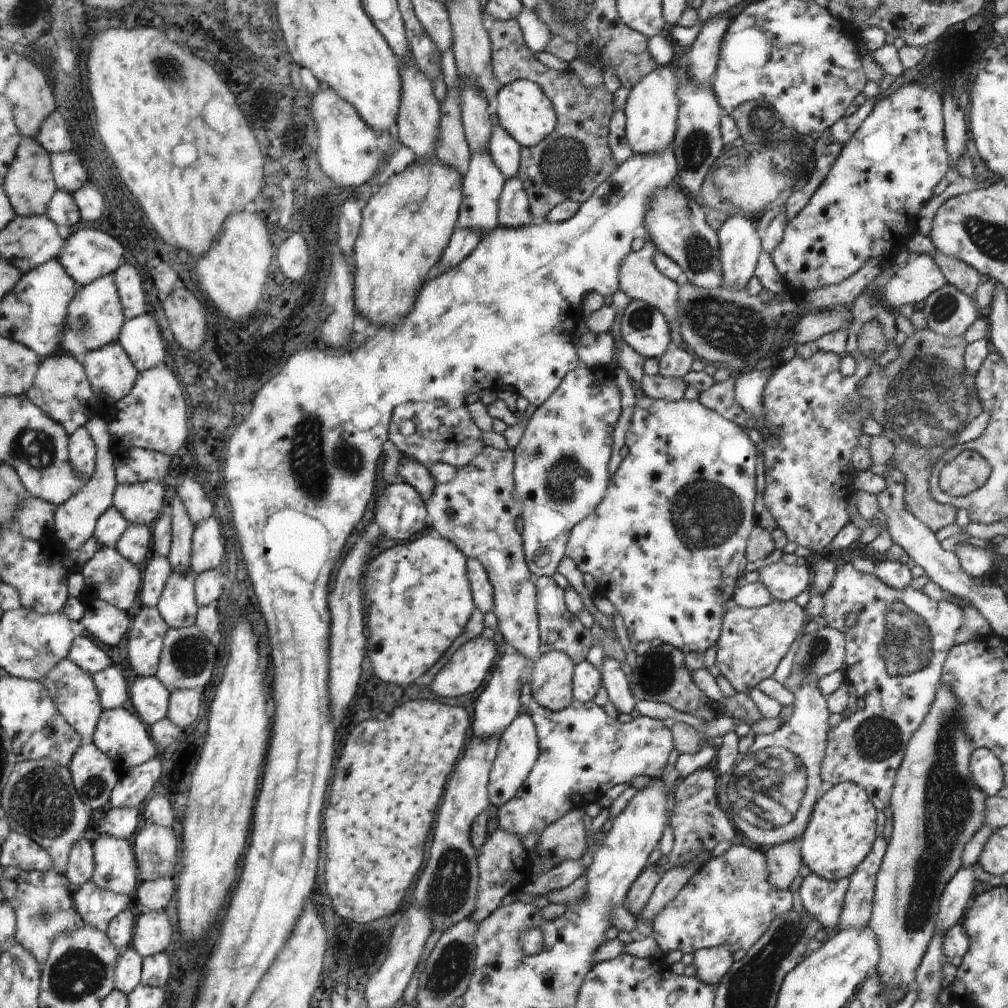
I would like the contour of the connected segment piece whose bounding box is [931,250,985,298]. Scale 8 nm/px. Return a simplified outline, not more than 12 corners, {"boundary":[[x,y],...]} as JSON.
{"boundary":[[931,257],[948,283],[975,298],[985,279],[963,260]]}

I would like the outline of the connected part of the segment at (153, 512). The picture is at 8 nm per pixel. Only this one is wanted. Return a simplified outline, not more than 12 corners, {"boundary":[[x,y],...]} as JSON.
{"boundary":[[154,481],[119,483],[113,505],[130,524],[149,526],[164,493]]}

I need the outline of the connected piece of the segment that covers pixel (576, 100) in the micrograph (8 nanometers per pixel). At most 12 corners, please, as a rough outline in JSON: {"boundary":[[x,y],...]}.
{"boundary":[[516,19],[489,25],[501,86],[539,85],[560,128],[522,148],[538,222],[580,204],[617,168],[616,96],[549,68]]}

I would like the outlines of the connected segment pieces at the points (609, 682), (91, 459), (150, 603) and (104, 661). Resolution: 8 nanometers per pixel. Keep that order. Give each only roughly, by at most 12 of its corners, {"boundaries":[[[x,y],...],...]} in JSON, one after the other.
{"boundaries":[[[605,657],[602,685],[621,713],[630,714],[636,700],[621,663]],[[90,430],[70,436],[70,457],[79,479],[95,472],[98,446]],[[167,558],[144,568],[142,607],[157,606],[172,572]],[[78,631],[67,658],[93,676],[112,666],[108,654]]]}

